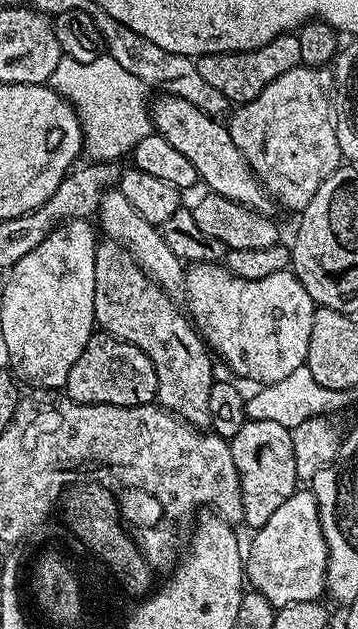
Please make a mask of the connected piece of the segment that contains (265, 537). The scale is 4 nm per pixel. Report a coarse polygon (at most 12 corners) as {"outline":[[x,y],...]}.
{"outline":[[296,488],[254,530],[245,581],[276,609],[319,601],[327,544]]}

